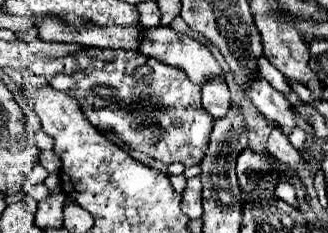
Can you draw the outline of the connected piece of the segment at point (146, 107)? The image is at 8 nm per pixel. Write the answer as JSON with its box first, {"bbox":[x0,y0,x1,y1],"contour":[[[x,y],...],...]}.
{"bbox":[31,48,213,166],"contour":[[[89,48],[75,54],[67,56],[63,60],[55,58],[39,58],[31,64],[31,72],[37,76],[47,78],[49,86],[65,92],[67,96],[75,98],[81,106],[81,112],[93,126],[97,126],[103,132],[113,132],[117,138],[123,140],[133,150],[145,152],[165,164],[173,162],[183,162],[185,166],[193,166],[203,160],[205,150],[207,150],[207,140],[213,128],[213,118],[203,110],[201,106],[201,88],[191,84],[187,80],[185,72],[167,64],[161,64],[157,60],[151,60],[143,56],[141,52],[129,52],[129,50],[99,50],[99,48]]]}

